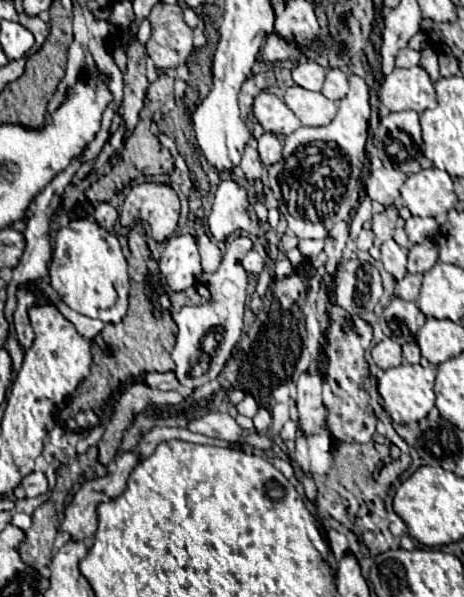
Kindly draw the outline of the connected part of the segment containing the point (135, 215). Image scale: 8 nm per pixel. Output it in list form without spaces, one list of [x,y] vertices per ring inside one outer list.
[[[145,183],[139,187],[131,187],[121,207],[119,221],[129,227],[135,219],[143,219],[153,229],[153,239],[167,239],[179,219],[179,197],[169,185]]]

